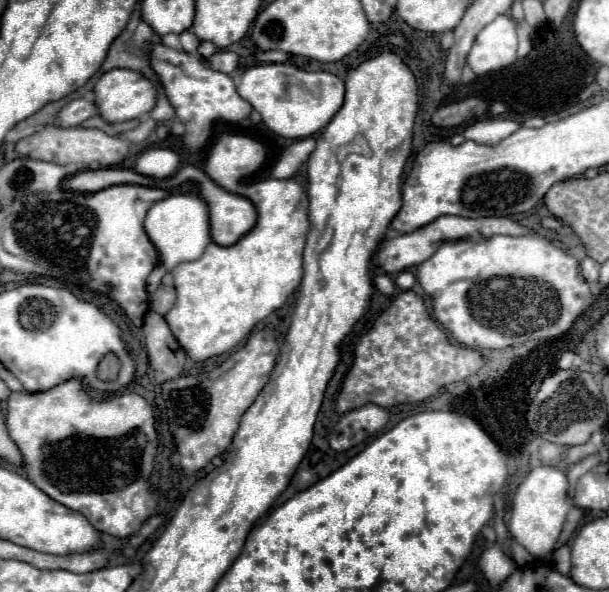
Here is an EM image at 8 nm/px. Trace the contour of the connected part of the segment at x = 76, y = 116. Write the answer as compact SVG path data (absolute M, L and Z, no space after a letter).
M74 99L70 101L58 115L56 115L56 125L60 127L72 127L80 125L88 117L94 117L98 113L98 107L94 101L88 99Z

